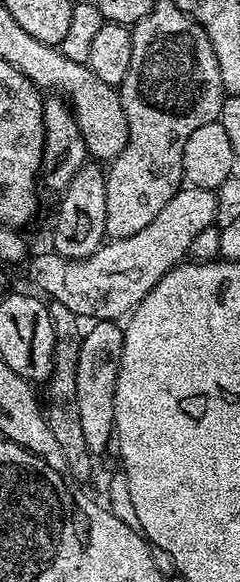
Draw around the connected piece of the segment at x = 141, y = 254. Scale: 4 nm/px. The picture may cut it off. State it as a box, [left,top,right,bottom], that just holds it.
[28,186,217,322]

